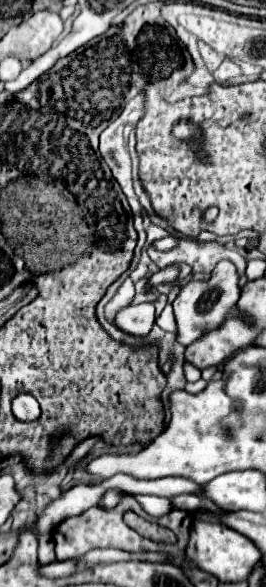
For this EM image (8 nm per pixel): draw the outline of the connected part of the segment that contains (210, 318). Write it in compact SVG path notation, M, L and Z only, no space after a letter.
M222 259L216 263L212 277L208 281L192 281L186 283L178 295L178 299L172 303L178 323L178 341L188 347L190 343L204 337L210 329L218 329L230 315L240 313L238 309L240 299L240 287L238 287L238 273L236 265L230 259Z

